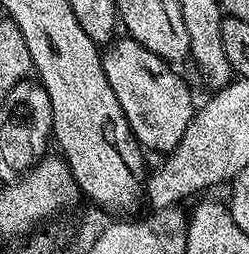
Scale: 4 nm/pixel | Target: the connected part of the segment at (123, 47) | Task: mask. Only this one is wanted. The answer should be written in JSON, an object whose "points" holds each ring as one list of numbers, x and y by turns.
{"points":[[130,37,121,38,121,42,113,41,103,55,106,80,141,147,144,150,170,151,178,140,182,140,182,132,186,132,186,124,190,124,192,119,192,94,163,58,142,48,142,44]]}

